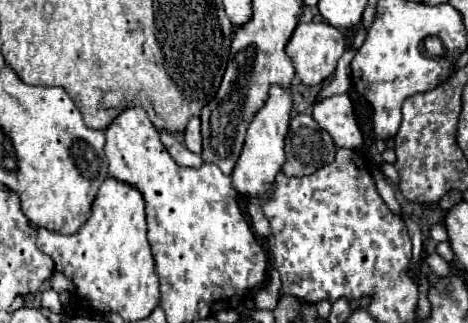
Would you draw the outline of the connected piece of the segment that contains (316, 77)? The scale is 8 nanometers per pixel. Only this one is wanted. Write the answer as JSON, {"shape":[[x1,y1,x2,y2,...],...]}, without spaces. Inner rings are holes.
{"shape":[[301,22,295,28,295,32,293,32,291,40,287,42,285,50,293,60,293,66,295,66,299,80,307,86,317,86,335,72,337,60,341,58,345,48,347,46,345,46,343,34,337,28,333,28,331,24,327,24,327,22,317,22,317,24,315,22]]}

